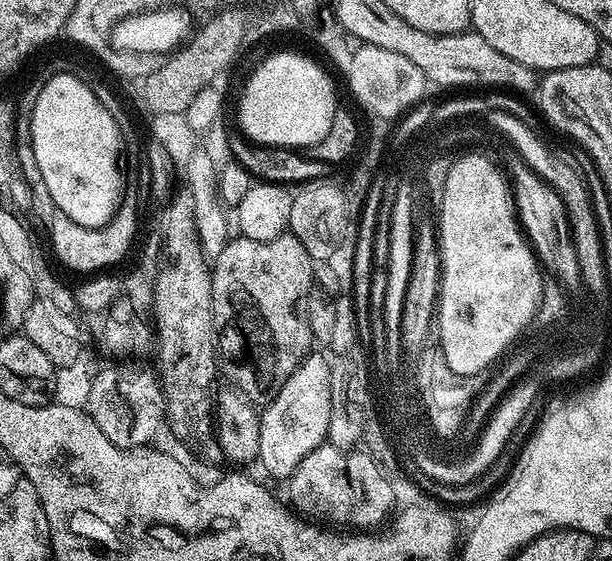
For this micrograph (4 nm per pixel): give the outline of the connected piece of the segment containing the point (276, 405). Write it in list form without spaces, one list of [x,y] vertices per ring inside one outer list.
[[[311,354],[303,360],[302,365],[297,368],[292,375],[284,382],[284,386],[274,393],[270,404],[265,409],[261,409],[260,415],[260,450],[258,451],[257,463],[262,464],[262,468],[270,476],[285,481],[293,477],[296,466],[312,454],[321,444],[327,443],[326,435],[328,434],[328,418],[332,410],[332,398],[330,397],[329,384],[330,364],[325,355],[317,356]]]

